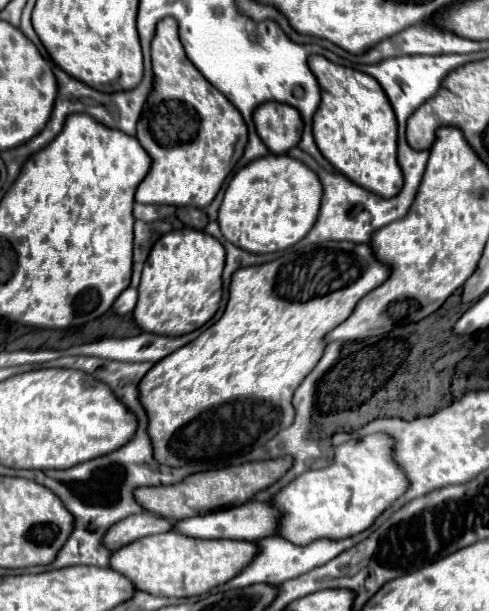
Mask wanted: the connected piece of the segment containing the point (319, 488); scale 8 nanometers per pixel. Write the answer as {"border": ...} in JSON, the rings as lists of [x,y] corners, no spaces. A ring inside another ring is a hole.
{"border":[[[382,432],[354,438],[338,446],[334,464],[304,472],[274,498],[276,506],[284,510],[278,534],[292,544],[304,546],[318,538],[338,540],[370,528],[410,486],[410,480],[394,460],[394,448],[394,438]]]}

